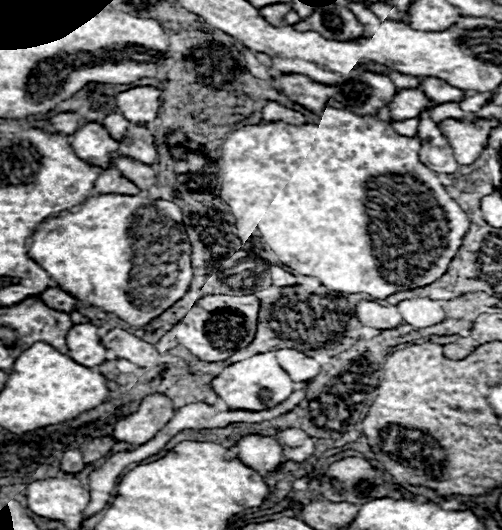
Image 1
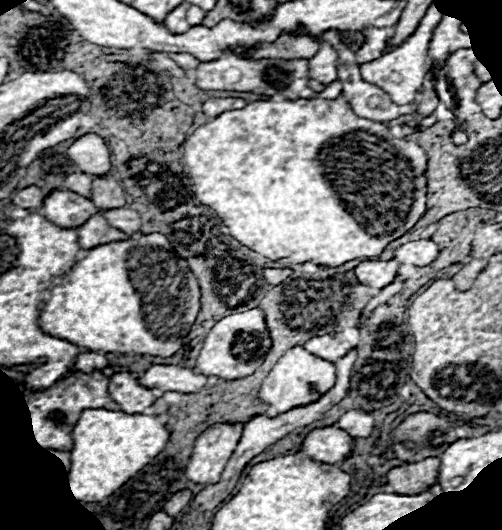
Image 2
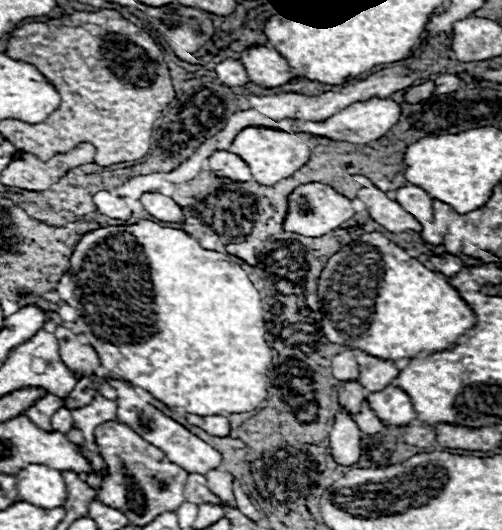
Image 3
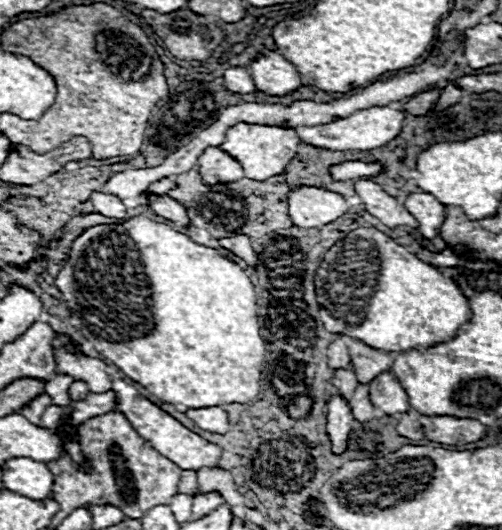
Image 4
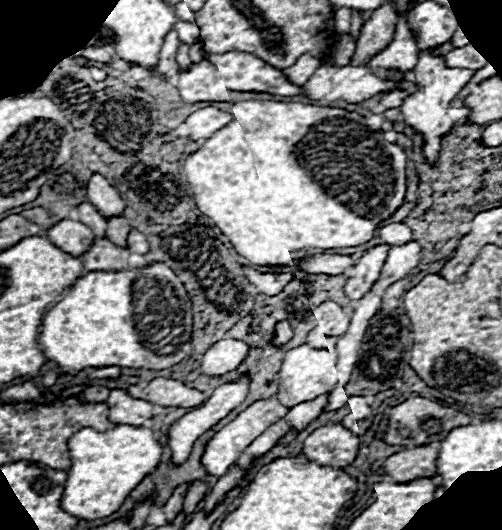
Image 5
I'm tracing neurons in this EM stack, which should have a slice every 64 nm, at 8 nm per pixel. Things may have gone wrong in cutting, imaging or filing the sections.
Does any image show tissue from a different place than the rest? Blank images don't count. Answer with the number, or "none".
none

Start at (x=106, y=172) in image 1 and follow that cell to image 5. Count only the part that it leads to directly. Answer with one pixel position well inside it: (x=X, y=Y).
(x=103, y=254)

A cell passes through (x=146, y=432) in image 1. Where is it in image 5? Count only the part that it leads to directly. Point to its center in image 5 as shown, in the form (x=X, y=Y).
(x=223, y=450)

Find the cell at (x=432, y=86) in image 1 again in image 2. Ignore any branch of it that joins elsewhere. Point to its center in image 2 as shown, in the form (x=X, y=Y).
(x=352, y=41)

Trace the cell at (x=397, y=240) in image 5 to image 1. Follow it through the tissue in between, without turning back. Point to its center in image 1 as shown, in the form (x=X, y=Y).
(x=422, y=311)

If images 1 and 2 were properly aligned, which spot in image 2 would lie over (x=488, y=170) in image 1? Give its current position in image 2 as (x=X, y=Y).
(x=429, y=97)

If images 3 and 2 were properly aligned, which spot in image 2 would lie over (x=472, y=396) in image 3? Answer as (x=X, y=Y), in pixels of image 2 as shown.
(x=3, y=261)

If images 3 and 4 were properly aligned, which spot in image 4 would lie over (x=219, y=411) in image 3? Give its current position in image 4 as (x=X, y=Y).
(x=212, y=405)

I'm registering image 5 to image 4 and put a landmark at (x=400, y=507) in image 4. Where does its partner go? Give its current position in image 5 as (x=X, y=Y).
(x=1, y=142)

